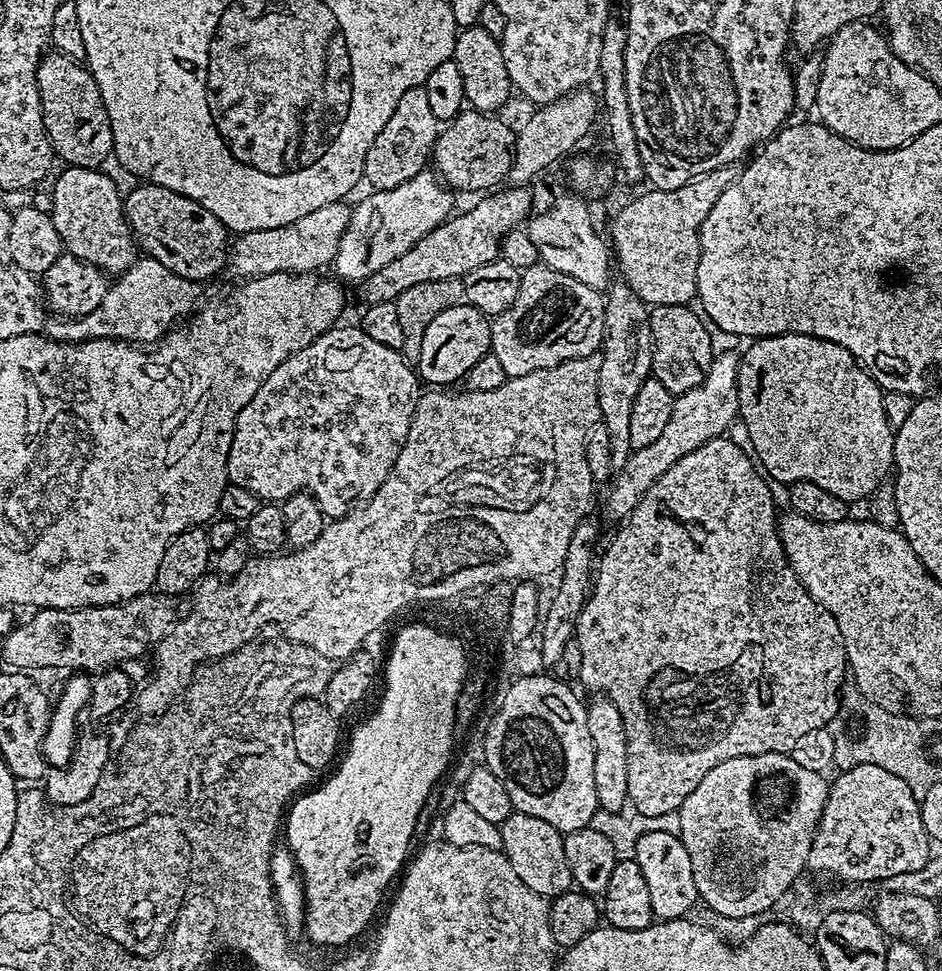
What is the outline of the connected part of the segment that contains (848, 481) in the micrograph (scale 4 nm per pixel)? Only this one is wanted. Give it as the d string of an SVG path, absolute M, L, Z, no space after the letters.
M787 332L781 336L761 336L753 339L752 344L740 356L740 369L738 370L738 390L740 391L740 414L739 419L743 420L748 430L750 439L756 450L755 459L759 467L771 479L788 485L799 480L809 480L822 490L830 490L838 498L849 502L867 501L868 495L889 479L890 473L894 468L894 442L896 441L892 423L886 418L886 406L884 405L885 389L878 383L877 377L867 372L863 368L865 365L854 355L851 348L844 348L838 342L823 340L817 336L807 336L801 332Z

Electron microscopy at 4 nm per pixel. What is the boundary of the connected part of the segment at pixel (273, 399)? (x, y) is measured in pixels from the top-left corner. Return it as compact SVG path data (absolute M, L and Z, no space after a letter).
M333 326L326 334L322 334L306 350L298 350L298 354L288 356L262 386L258 386L258 394L242 406L242 410L236 419L234 426L234 438L230 442L230 454L228 455L228 479L233 485L237 484L244 492L249 492L252 496L257 496L260 502L283 502L296 492L307 490L316 497L318 506L324 511L325 517L339 518L352 511L361 502L373 496L386 482L390 470L394 470L394 462L398 462L398 454L402 454L402 446L406 442L406 434L410 434L410 422L416 413L416 404L422 395L422 384L418 379L418 372L404 361L403 351L384 346L382 342L376 342L366 334L363 328L353 326L353 328L340 328Z

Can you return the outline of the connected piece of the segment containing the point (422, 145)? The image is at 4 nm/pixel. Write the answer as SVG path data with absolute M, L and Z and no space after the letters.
M424 87L406 90L406 94L402 94L401 100L398 101L398 106L394 106L390 122L382 126L378 138L374 138L370 150L366 150L364 180L369 184L367 187L378 192L394 190L402 186L402 182L410 182L410 178L425 171L441 139L440 132L442 136L442 121L434 118L434 110L430 110L430 101L426 98Z

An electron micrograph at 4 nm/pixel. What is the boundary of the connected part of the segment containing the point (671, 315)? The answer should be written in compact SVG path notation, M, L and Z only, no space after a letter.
M658 304L651 309L650 315L654 338L652 376L662 382L662 386L666 386L673 397L680 396L686 390L694 390L694 386L706 378L714 355L713 333L708 332L709 325L705 317L687 304Z

